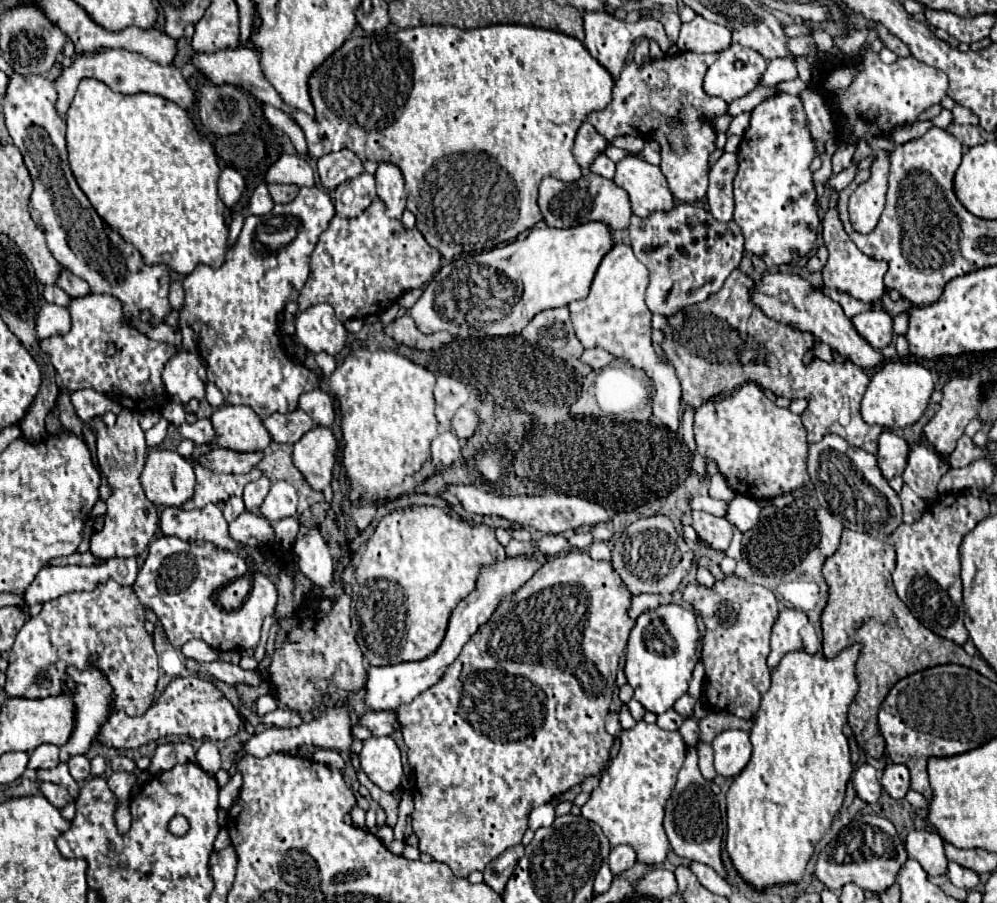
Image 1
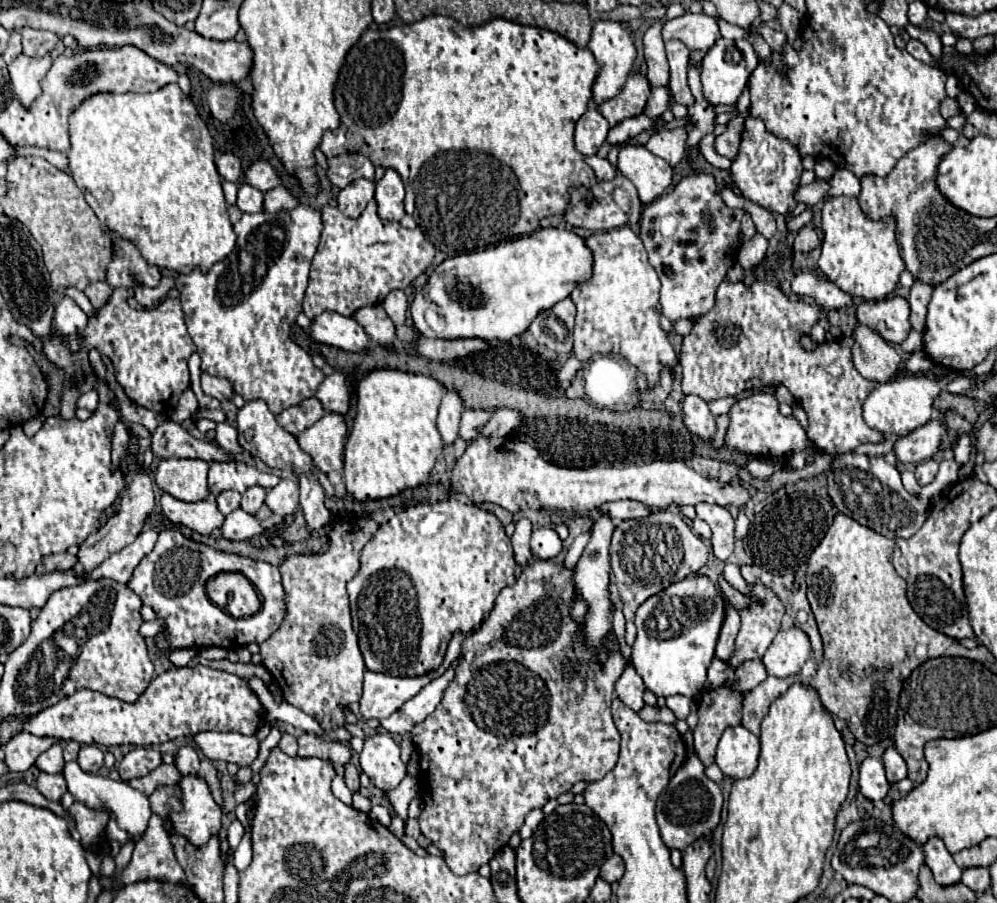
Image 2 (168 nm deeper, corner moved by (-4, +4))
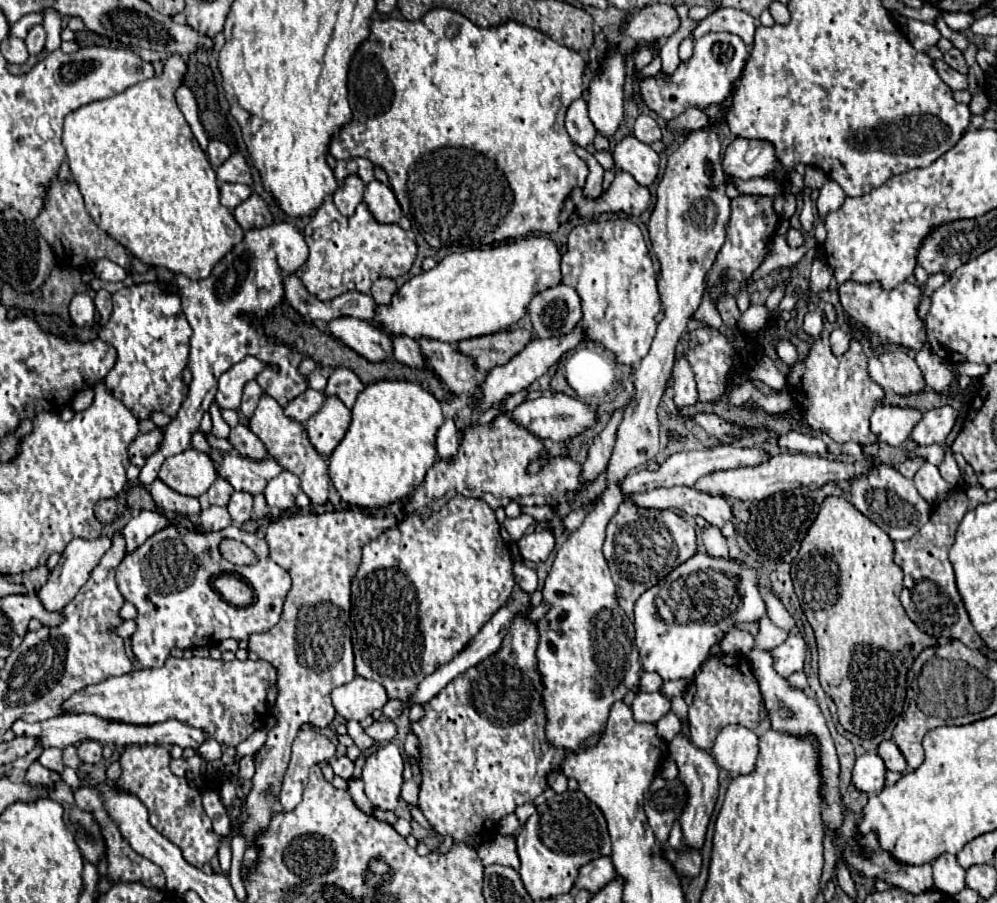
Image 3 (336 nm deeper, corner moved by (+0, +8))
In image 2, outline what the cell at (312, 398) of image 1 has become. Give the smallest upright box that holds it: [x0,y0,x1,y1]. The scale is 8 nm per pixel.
[315,369,351,415]

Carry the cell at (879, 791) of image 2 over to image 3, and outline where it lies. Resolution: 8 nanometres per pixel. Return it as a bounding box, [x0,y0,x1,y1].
[853,753,885,793]

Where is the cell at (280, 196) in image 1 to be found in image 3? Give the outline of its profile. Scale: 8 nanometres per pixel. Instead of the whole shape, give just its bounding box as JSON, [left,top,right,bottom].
[233,193,273,229]

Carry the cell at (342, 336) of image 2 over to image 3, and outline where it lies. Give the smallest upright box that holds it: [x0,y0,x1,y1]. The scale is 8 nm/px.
[327,317,391,361]

